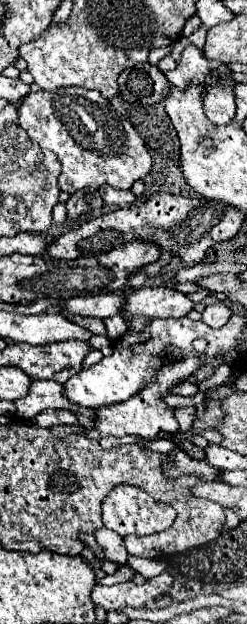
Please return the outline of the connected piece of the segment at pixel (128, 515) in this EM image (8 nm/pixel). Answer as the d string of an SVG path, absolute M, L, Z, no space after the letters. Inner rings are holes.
M116 485L108 497L102 501L102 521L104 527L116 531L118 535L150 535L156 531L164 531L174 523L174 507L154 501L144 489L130 485Z

